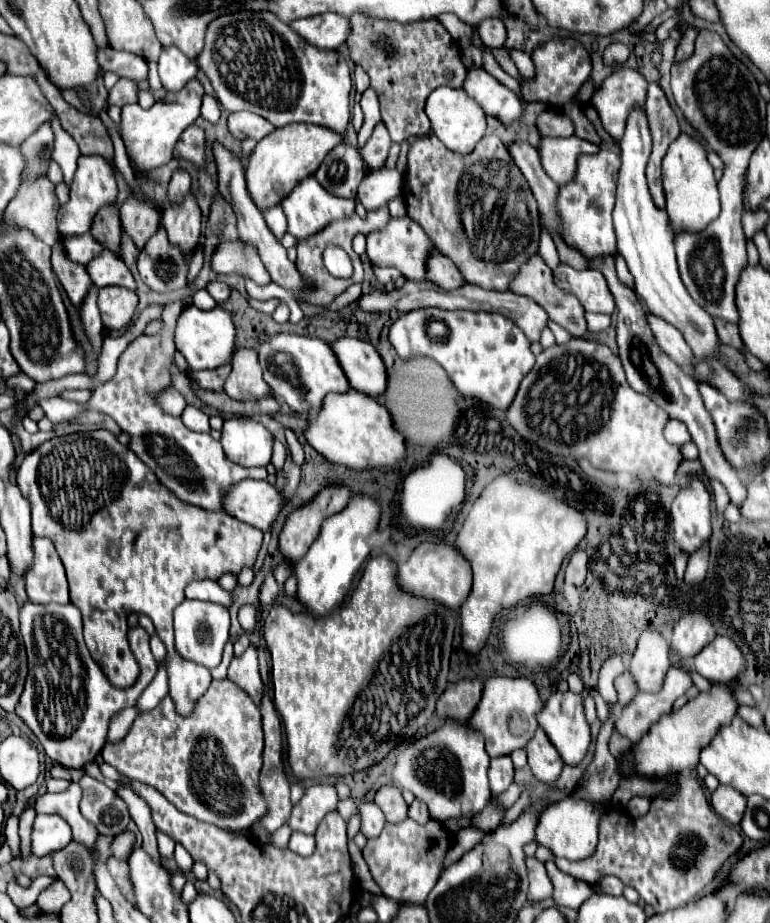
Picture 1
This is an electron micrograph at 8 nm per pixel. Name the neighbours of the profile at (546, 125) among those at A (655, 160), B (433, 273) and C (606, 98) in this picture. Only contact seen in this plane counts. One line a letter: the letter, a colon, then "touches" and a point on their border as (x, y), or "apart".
A: apart
B: apart
C: apart

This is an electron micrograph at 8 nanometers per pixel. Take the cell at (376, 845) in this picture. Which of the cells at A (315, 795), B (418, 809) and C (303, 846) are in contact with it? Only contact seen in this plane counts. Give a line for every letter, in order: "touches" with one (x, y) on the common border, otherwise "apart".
A: apart
B: touches (418, 822)
C: apart

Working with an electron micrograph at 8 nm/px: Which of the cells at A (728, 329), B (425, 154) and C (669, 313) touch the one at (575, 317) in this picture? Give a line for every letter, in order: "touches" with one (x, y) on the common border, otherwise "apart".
A: apart
B: touches (519, 269)
C: apart

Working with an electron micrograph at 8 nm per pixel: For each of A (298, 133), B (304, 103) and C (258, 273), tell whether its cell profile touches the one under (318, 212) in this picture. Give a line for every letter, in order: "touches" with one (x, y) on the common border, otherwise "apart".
A: touches (296, 186)
B: apart
C: apart

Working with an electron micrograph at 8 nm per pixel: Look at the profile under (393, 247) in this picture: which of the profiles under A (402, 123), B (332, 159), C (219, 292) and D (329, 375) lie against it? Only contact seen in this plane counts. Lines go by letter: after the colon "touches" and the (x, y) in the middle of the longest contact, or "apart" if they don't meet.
A: apart
B: apart
C: apart
D: apart

